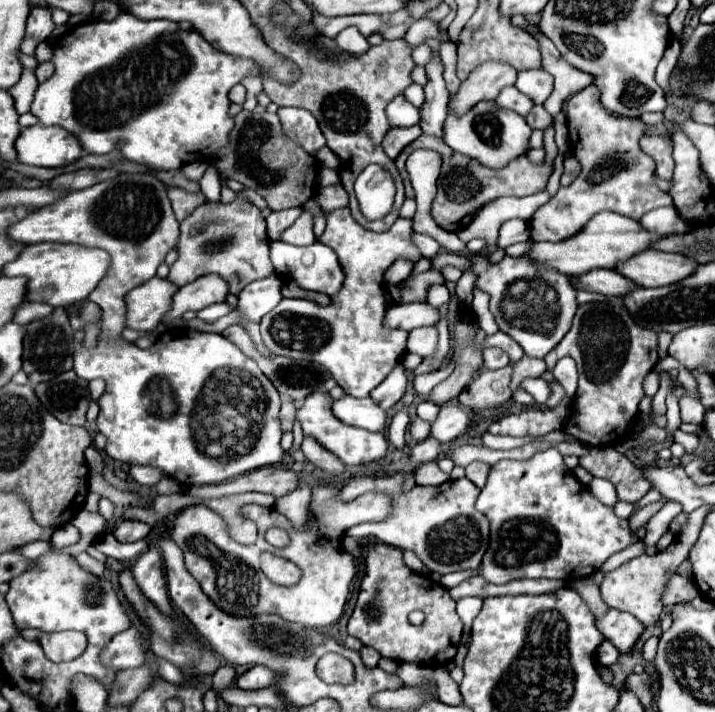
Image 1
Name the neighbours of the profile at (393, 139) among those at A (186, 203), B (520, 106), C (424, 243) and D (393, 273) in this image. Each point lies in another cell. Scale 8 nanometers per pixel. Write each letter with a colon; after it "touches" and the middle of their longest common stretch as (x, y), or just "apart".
A: apart
B: apart
C: apart
D: apart

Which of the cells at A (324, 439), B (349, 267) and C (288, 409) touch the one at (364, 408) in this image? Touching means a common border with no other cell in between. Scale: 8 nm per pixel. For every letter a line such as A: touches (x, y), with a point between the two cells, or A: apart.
A: touches (351, 424)
B: touches (356, 396)
C: apart

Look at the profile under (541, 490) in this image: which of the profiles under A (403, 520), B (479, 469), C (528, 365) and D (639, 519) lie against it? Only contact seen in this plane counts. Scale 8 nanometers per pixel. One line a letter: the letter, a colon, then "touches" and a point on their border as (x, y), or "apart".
A: touches (489, 527)
B: touches (486, 478)
C: apart
D: touches (630, 527)

